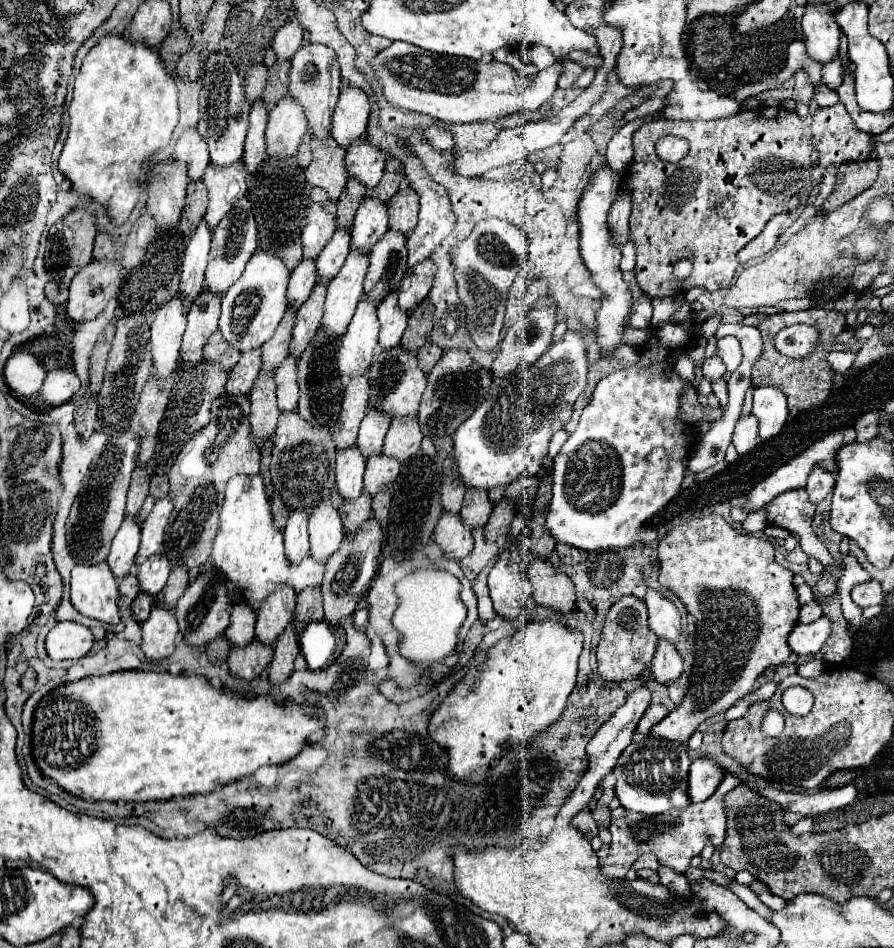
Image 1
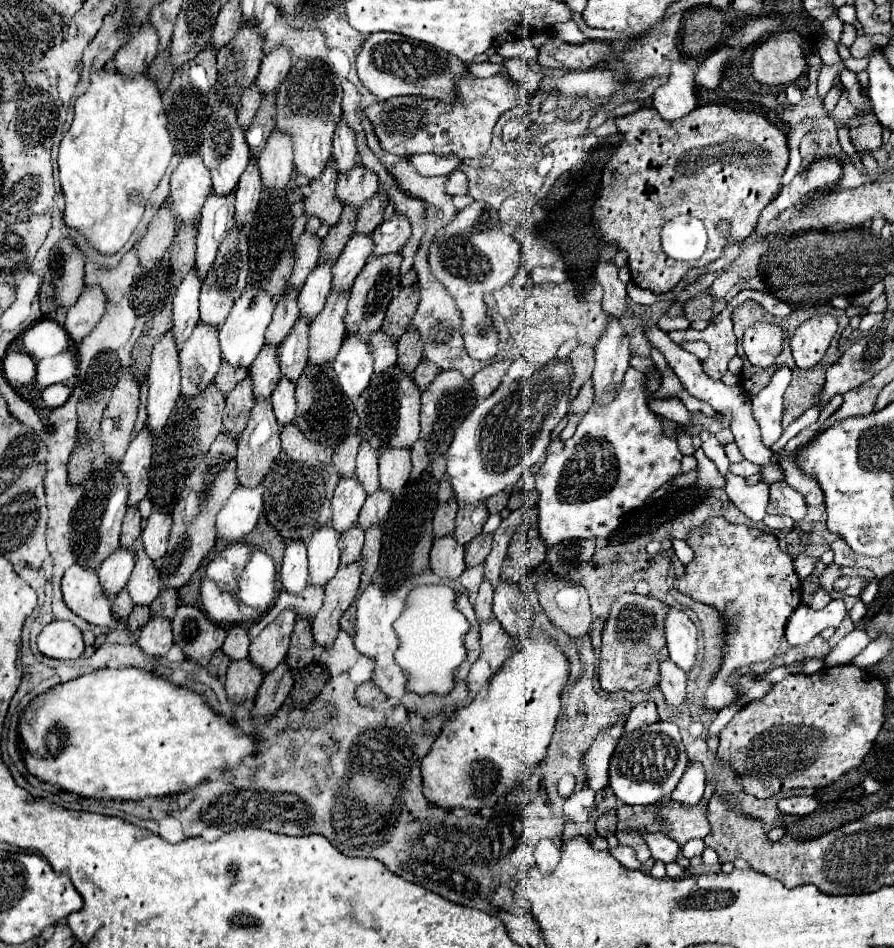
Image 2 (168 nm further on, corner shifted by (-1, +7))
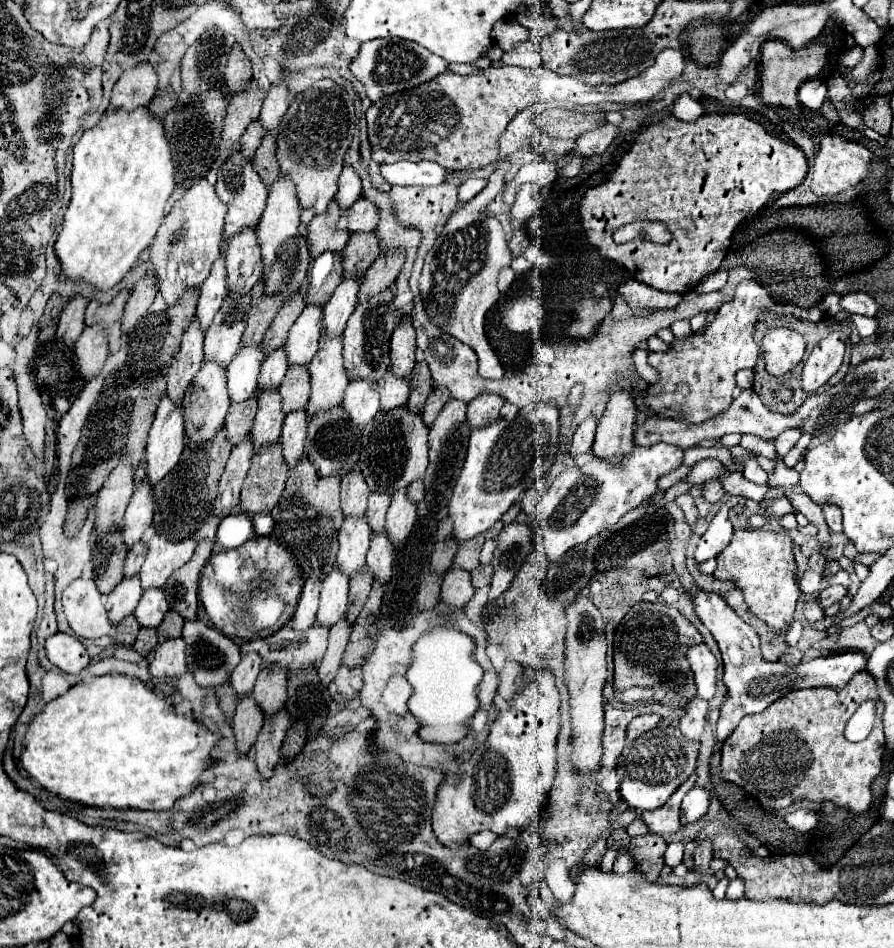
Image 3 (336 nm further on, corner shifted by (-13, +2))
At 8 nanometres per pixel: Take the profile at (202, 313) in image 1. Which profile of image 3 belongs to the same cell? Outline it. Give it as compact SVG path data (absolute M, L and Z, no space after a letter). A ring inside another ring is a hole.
M204 361L202 369L194 377L184 397L184 433L188 441L194 445L210 441L210 437L214 437L216 431L224 427L228 407L230 407L230 401L228 401L228 391L226 391L226 371L220 369L216 363L212 365L212 361Z

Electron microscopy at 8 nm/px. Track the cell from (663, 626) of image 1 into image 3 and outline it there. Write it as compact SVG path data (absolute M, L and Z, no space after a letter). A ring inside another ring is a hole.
M700 643L690 647L688 651L688 661L694 671L696 687L698 687L698 697L708 701L716 693L716 671L718 671L718 661L712 655L712 651Z

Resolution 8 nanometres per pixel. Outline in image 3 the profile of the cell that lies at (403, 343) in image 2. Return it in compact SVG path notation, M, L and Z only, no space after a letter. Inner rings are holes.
M426 361L416 363L412 375L410 375L410 401L408 401L408 409L422 413L424 403L428 399L432 391L432 379L430 379L430 369L426 365Z

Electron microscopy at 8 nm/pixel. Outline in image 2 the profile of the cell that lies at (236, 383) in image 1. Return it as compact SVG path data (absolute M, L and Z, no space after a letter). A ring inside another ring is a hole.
M246 376L236 388L226 396L226 410L224 410L224 430L240 436L240 432L246 428L250 410L254 404L254 392L252 392L252 380Z

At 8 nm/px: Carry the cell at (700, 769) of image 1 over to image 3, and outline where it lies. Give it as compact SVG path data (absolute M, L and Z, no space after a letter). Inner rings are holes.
M694 785L688 791L688 795L684 797L682 807L680 807L680 823L682 823L682 827L700 821L706 815L708 805L710 805L708 791L702 789L702 787L698 787L698 785Z

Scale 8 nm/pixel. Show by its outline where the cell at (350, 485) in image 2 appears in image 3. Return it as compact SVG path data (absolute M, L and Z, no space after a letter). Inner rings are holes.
M346 517L340 527L340 549L336 557L338 569L348 577L356 577L366 565L366 551L370 543L370 525L366 517Z

